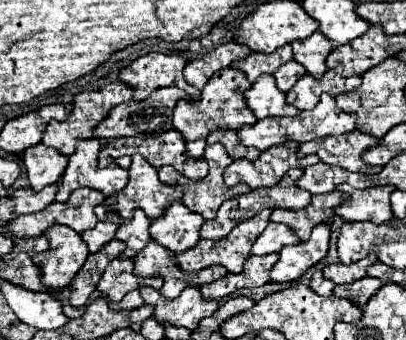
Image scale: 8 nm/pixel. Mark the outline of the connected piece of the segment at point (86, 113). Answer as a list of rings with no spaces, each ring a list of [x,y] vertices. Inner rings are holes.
[[[122,82],[108,84],[108,86],[104,86],[102,90],[92,90],[92,92],[82,92],[82,94],[78,94],[78,96],[74,98],[70,116],[68,116],[64,122],[52,120],[52,122],[46,126],[42,144],[56,148],[56,150],[58,150],[60,154],[64,154],[64,156],[74,154],[76,142],[78,142],[80,138],[96,138],[96,136],[92,134],[92,130],[110,114],[110,110],[112,110],[114,106],[132,100],[132,94],[134,94],[134,90],[130,90],[130,88],[128,88],[126,84],[122,84]]]

